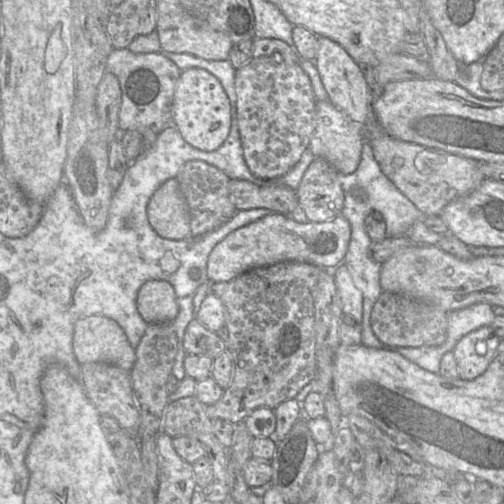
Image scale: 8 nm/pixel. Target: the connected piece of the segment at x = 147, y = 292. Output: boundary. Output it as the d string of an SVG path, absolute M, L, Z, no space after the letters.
M165 280L146 281L137 294L137 309L148 324L172 323L179 313L173 286Z

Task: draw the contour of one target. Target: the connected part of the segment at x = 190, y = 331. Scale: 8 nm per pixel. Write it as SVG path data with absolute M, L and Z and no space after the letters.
M194 318L184 334L184 349L187 354L216 358L226 351L226 345L217 333L211 332Z

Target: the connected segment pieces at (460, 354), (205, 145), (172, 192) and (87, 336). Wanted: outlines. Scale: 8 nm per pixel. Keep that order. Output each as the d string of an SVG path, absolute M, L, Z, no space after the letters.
M483 326L462 337L453 350L459 378L473 380L482 375L495 357L501 340L491 326Z
M202 68L181 71L171 104L171 120L183 139L202 151L214 151L228 137L231 127L231 105L220 81Z
M176 178L162 183L147 204L150 225L162 238L181 240L191 236L190 212Z
M97 314L75 322L73 352L80 365L102 362L128 372L132 370L136 360L135 350L120 325Z

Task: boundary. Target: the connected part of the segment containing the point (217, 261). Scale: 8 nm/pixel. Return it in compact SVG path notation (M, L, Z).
M270 212L231 232L213 248L207 262L208 279L211 283L227 282L251 268L285 261L306 262L333 270L344 260L350 235L350 224L341 214L325 222L299 223L287 214Z

